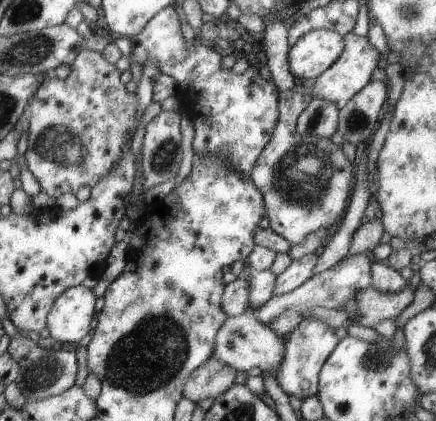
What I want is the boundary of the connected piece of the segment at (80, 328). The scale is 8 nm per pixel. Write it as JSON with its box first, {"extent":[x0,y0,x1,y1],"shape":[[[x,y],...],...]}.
{"extent":[47,285,96,346],"shape":[[[82,285],[65,290],[47,313],[49,336],[56,342],[76,346],[95,321],[96,299],[92,289]]]}

